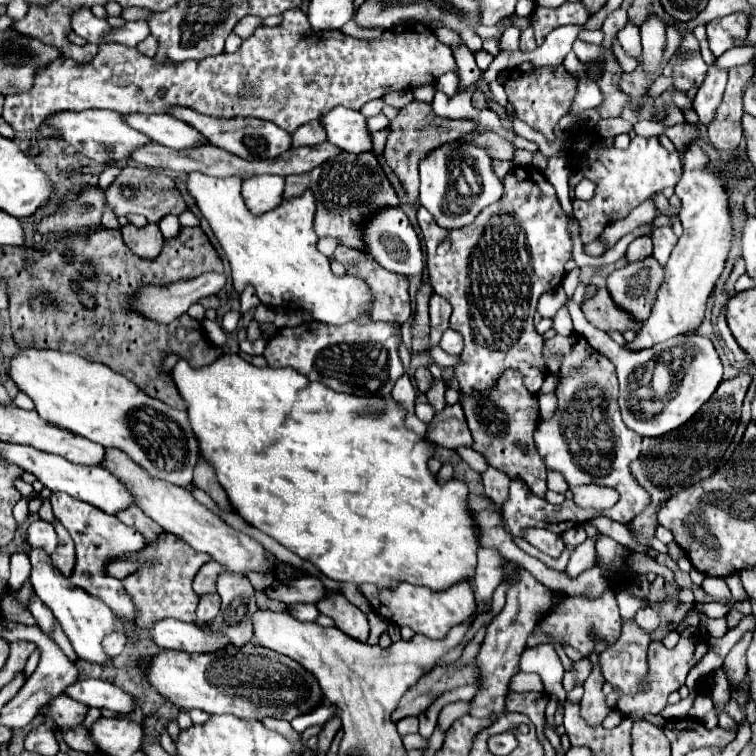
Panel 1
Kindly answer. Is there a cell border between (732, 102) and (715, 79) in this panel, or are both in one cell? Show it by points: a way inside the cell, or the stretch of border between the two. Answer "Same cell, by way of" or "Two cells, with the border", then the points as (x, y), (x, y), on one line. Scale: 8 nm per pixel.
Two cells, with the border (706, 125), (711, 123), (712, 118), (714, 118), (716, 110), (719, 108), (720, 102), (722, 101), (728, 81), (728, 70)

